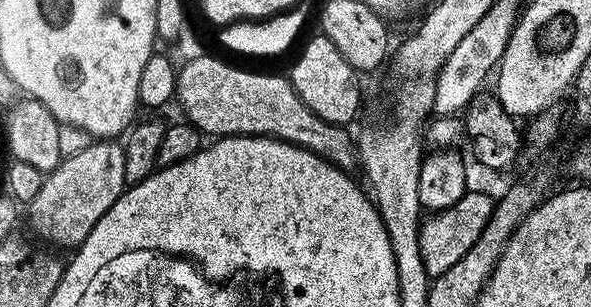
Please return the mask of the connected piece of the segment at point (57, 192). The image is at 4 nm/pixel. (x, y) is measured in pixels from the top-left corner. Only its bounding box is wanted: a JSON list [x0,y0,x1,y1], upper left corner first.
[29,137,126,248]

